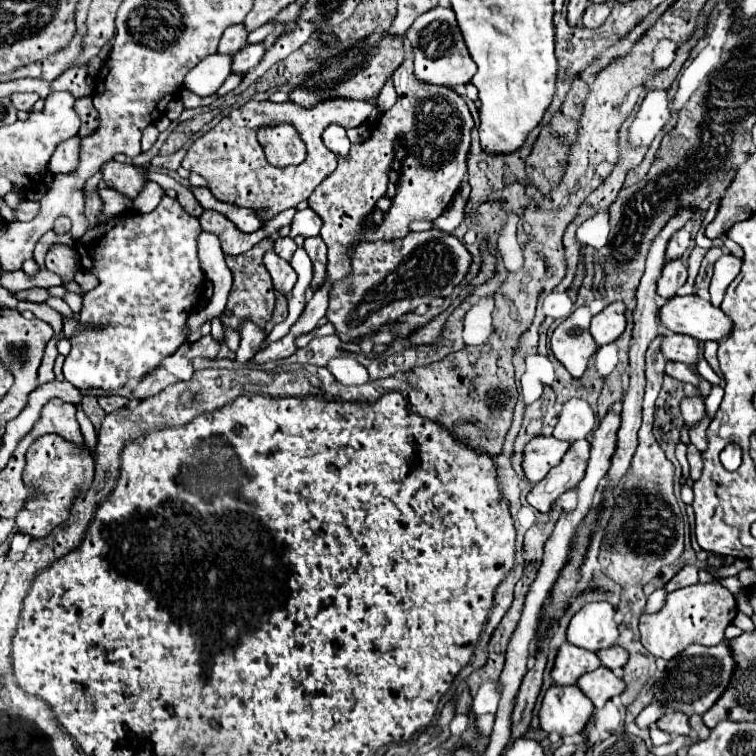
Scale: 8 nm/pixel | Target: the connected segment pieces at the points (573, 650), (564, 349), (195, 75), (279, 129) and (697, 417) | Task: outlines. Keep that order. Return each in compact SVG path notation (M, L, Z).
M570 642L562 644L552 668L552 680L560 686L564 684L576 684L576 680L584 672L592 672L600 666L600 660L594 652L588 652L584 648L578 648Z
M582 306L570 314L552 334L550 338L550 348L552 354L566 366L566 370L574 376L580 378L586 368L588 360L600 346L596 346L588 326L592 320L590 308Z
M210 54L184 76L182 88L198 96L212 96L228 78L230 68L232 68L230 54Z
M288 122L262 126L258 130L258 142L260 146L264 146L264 154L272 166L296 166L306 158L306 146L302 138Z
M692 396L692 398L682 398L682 416L684 416L684 422L686 422L686 428L688 432L700 424L700 420L706 416L706 410L704 410L704 402L698 398L698 396Z

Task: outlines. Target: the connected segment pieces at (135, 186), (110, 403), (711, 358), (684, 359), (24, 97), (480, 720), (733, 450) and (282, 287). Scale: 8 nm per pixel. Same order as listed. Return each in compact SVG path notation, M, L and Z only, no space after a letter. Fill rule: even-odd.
M110 160L102 166L104 182L108 188L118 190L122 196L134 200L146 186L148 176L136 170L132 164L120 164L116 160Z
M102 396L102 398L98 398L98 402L100 402L100 406L104 408L106 414L112 414L112 412L124 408L128 400L122 398L122 396Z
M706 342L706 344L704 344L704 358L706 358L706 362L712 366L712 370L714 370L720 378L724 378L722 372L720 372L720 366L718 366L716 350L718 350L718 344L714 344L714 342Z
M670 334L664 336L662 342L662 352L668 360L676 360L682 364L698 364L700 356L700 342L690 338L690 336L680 336L680 334Z
M12 94L10 98L12 98L12 102L14 102L14 106L16 106L18 110L32 112L32 106L34 106L34 102L38 100L38 94Z
M484 714L484 716L476 718L476 728L478 728L478 732L482 736L488 736L490 730L492 730L492 726L494 726L494 716L492 714Z
M728 444L722 454L720 454L720 460L724 464L726 470L736 470L740 464L742 464L742 448L738 444Z
M268 250L268 252L264 254L264 266L266 266L266 270L268 270L270 276L272 276L274 288L276 288L280 294L286 296L286 294L294 288L294 284L296 284L296 280L298 280L298 274L294 272L294 268L292 268L286 260L282 260L274 250Z

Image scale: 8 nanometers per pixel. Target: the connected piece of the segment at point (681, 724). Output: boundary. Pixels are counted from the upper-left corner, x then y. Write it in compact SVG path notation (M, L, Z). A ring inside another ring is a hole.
M668 712L668 714L664 714L664 716L656 722L656 726L658 726L660 730L664 730L664 732L670 732L670 734L682 734L682 736L690 734L688 716L682 714L682 712Z

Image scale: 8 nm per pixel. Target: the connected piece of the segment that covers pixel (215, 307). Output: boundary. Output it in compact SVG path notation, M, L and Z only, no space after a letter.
M204 230L200 232L198 258L200 258L200 266L202 266L206 278L214 284L214 296L206 304L206 308L198 308L192 312L192 318L188 318L188 334L192 334L204 322L218 318L224 312L224 306L226 306L226 300L230 294L230 286L232 286L232 272L228 270L228 266L224 262L224 252L214 234L204 232Z

